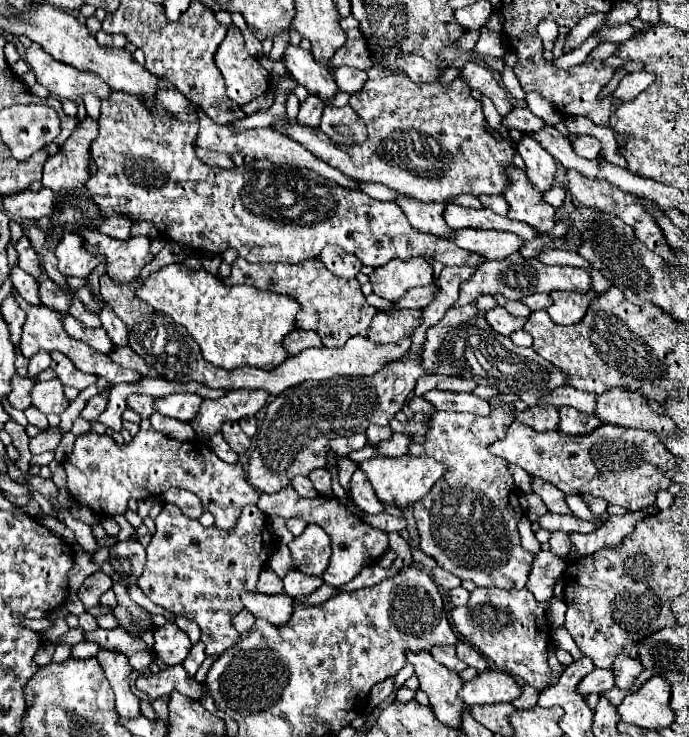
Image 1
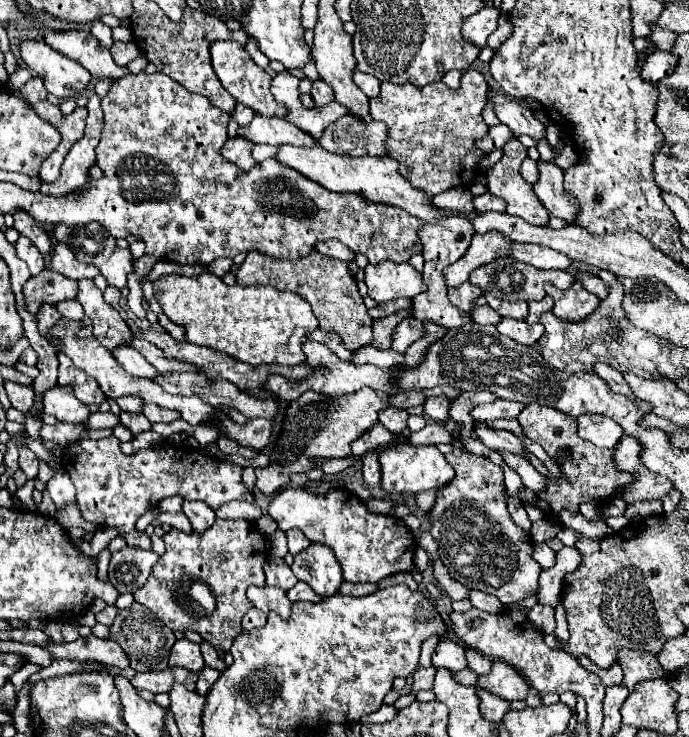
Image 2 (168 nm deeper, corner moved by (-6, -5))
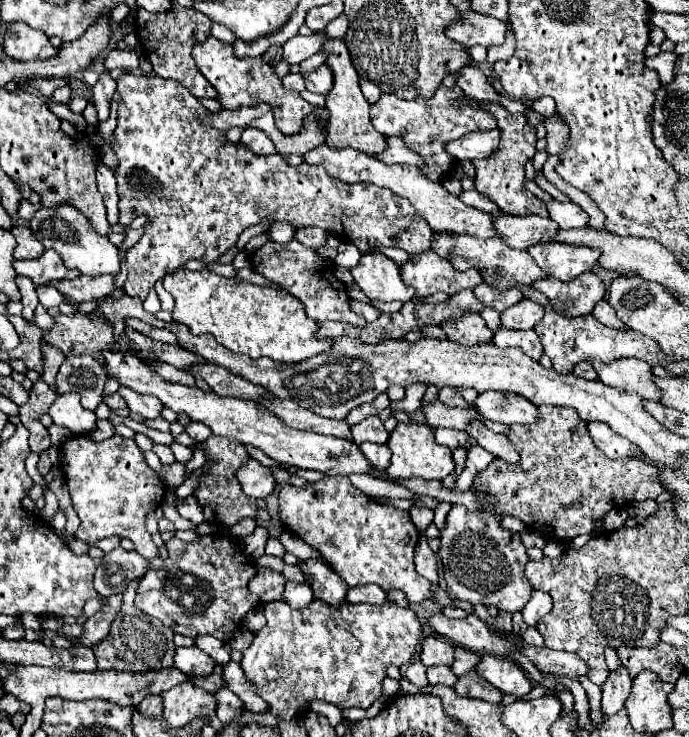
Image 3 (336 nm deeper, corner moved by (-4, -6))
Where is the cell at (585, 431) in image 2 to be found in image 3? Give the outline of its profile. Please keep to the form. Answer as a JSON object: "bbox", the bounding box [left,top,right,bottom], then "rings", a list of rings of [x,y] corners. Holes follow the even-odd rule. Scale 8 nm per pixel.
{"bbox":[588,422,640,458],"rings":[[[590,422],[588,434],[590,434],[592,442],[596,444],[596,448],[600,448],[608,458],[620,458],[620,456],[638,456],[640,458],[640,454],[634,450],[634,446],[626,438],[616,434],[604,422]]]}

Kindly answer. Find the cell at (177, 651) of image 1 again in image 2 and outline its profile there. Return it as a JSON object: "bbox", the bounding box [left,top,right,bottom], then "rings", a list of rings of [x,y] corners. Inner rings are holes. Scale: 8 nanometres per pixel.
{"bbox":[170,639,204,671],"rings":[[[182,639],[182,641],[176,641],[172,653],[170,653],[170,665],[172,667],[184,667],[188,671],[202,671],[204,669],[204,659],[202,659],[202,651],[200,651],[200,645],[188,641],[188,639]]]}

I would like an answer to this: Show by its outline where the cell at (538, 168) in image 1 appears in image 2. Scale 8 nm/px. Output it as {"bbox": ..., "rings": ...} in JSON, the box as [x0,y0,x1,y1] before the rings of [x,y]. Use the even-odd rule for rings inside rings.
{"bbox":[534,161,578,223],"rings":[[[538,161],[538,167],[540,167],[540,179],[534,185],[536,197],[552,215],[564,219],[566,223],[576,223],[578,203],[562,187],[562,169],[556,167],[554,163],[542,163],[542,161]]]}

